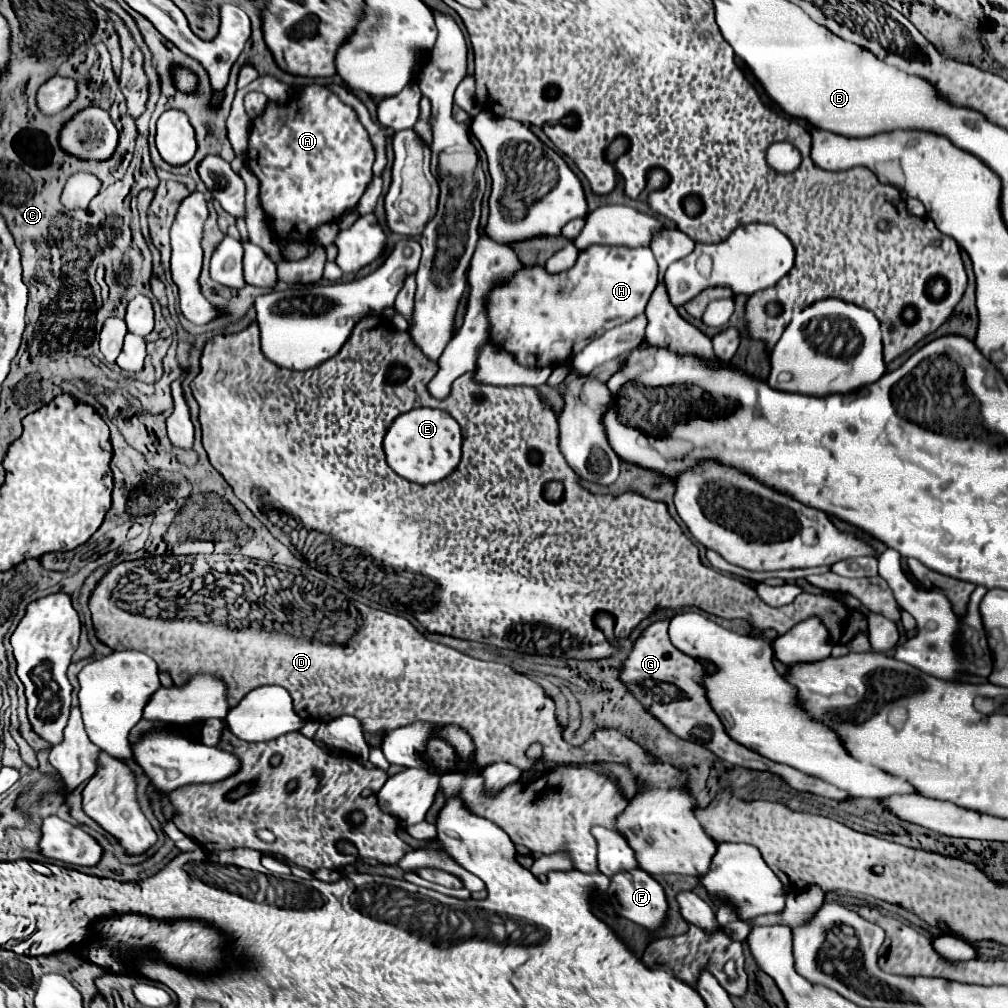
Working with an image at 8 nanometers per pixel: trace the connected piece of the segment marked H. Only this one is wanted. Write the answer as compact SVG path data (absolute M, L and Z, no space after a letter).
M591 245L581 251L577 263L561 273L549 273L541 265L521 267L513 281L497 285L489 293L489 337L495 347L511 353L525 367L557 367L569 363L585 345L605 331L623 325L645 311L649 295L659 279L659 267L649 247L611 247Z

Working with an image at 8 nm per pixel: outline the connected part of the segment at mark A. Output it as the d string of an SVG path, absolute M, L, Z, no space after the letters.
M319 83L301 85L285 105L269 101L265 113L253 119L249 149L245 155L247 169L259 179L259 201L265 211L265 223L271 231L277 231L277 239L285 243L311 243L317 227L337 221L347 211L355 209L373 179L373 163L375 147L361 121L357 121L355 109L343 103L329 87Z

